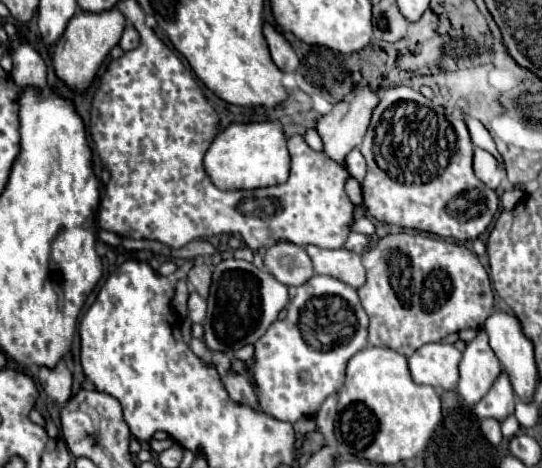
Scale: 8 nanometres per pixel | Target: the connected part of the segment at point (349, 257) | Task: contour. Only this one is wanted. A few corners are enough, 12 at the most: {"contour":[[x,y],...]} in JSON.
{"contour":[[305,247],[317,275],[363,287],[361,257],[347,249]]}

